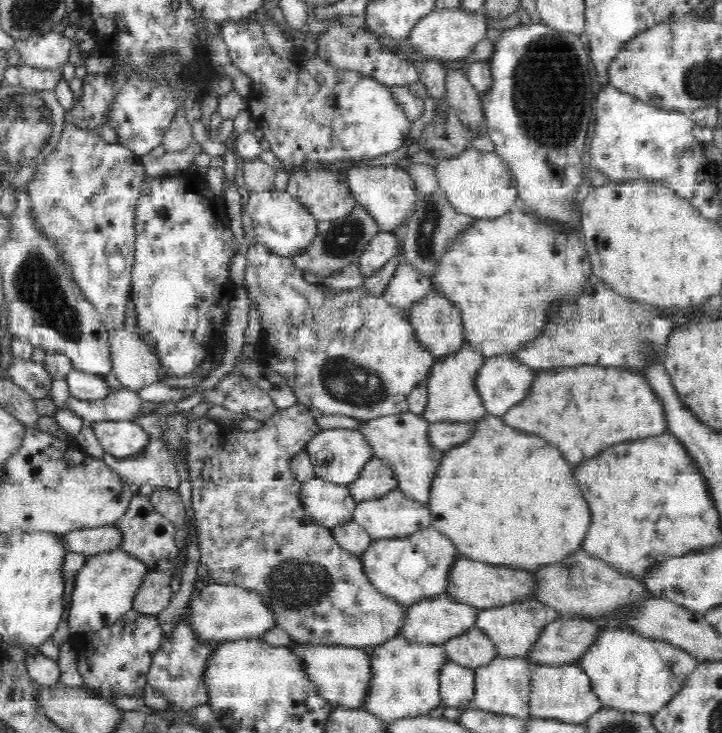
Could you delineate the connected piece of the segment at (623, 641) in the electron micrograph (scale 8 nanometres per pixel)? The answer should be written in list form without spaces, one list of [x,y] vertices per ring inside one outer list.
[[[606,627],[595,646],[578,665],[586,670],[593,692],[604,707],[636,714],[654,715],[681,690],[686,678],[699,666],[692,655],[671,644],[635,630]]]

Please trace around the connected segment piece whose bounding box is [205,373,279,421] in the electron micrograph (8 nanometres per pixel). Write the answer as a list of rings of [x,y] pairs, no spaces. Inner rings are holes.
[[[238,373],[229,374],[214,389],[208,389],[205,398],[236,413],[244,412],[256,420],[266,421],[279,410],[272,397]]]

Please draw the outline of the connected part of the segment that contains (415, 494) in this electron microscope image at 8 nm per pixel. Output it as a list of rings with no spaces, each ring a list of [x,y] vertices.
[[[409,410],[400,414],[379,416],[366,422],[357,429],[370,440],[373,456],[384,457],[392,462],[399,489],[417,503],[427,506],[430,502],[432,482],[442,466],[446,451],[436,448],[431,443],[429,424],[431,422],[423,415],[417,415]]]

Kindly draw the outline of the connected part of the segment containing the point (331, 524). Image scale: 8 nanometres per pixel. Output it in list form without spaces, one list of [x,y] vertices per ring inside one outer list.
[[[316,477],[303,483],[301,500],[305,509],[310,513],[314,522],[329,528],[335,529],[342,527],[347,522],[352,521],[355,515],[357,500],[351,495],[349,485],[334,484],[332,481],[326,481],[323,478]]]

